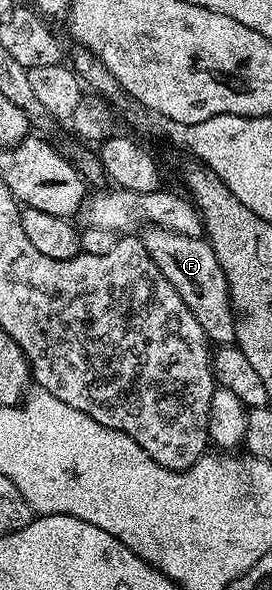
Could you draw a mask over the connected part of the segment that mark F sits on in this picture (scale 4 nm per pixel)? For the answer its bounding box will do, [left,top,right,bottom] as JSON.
[140,226,235,343]

